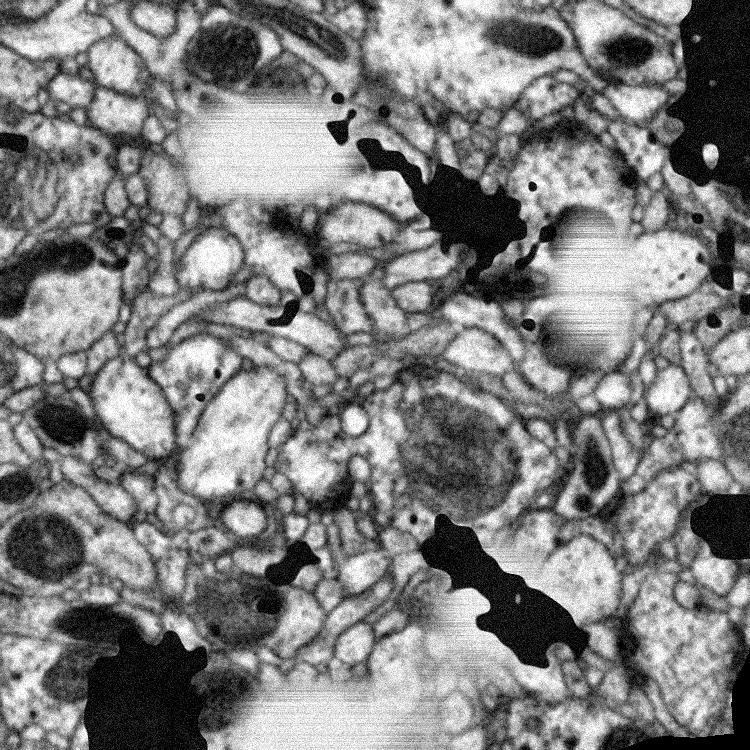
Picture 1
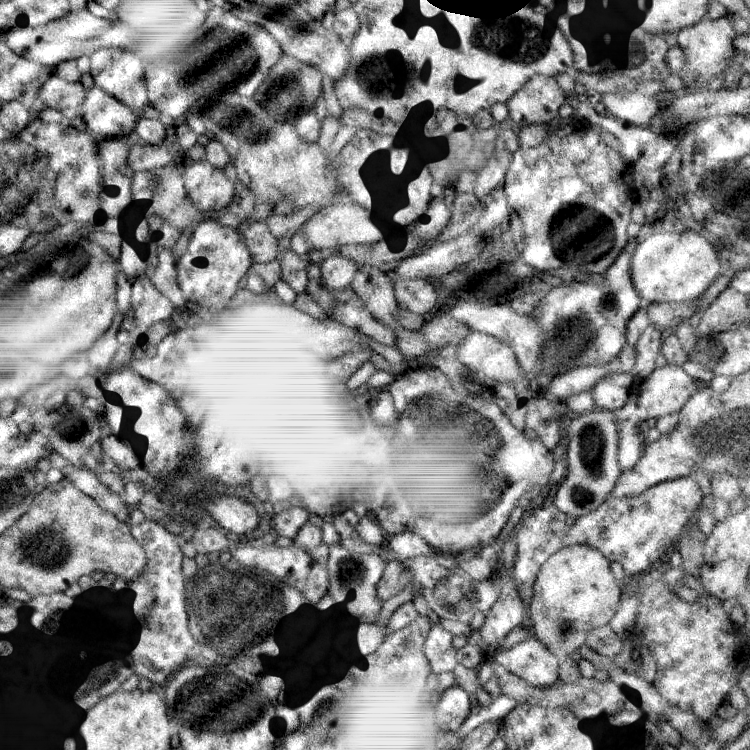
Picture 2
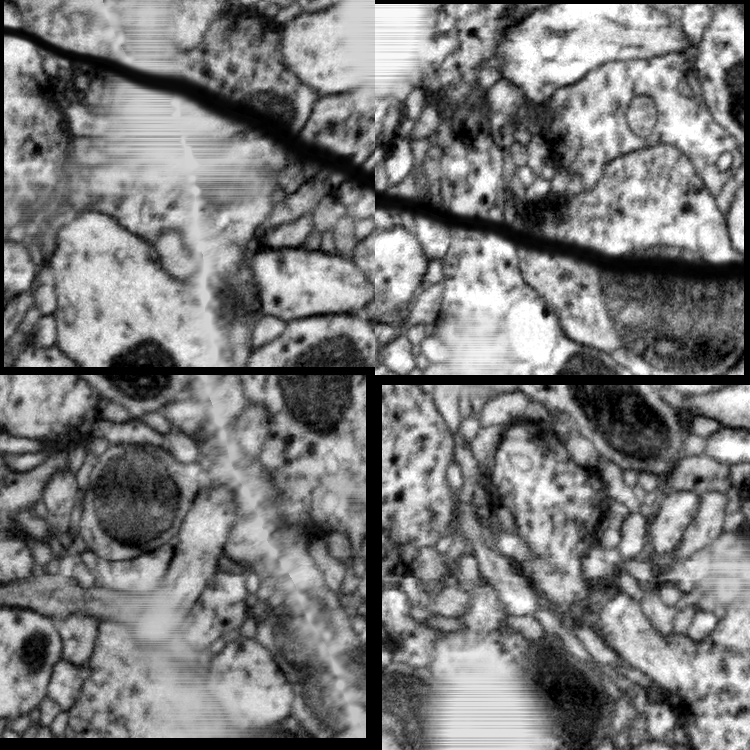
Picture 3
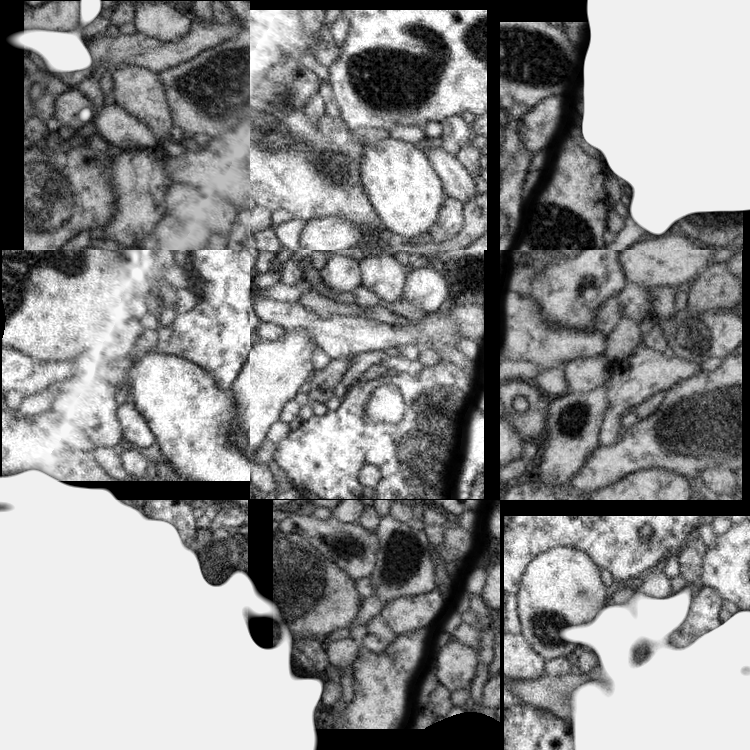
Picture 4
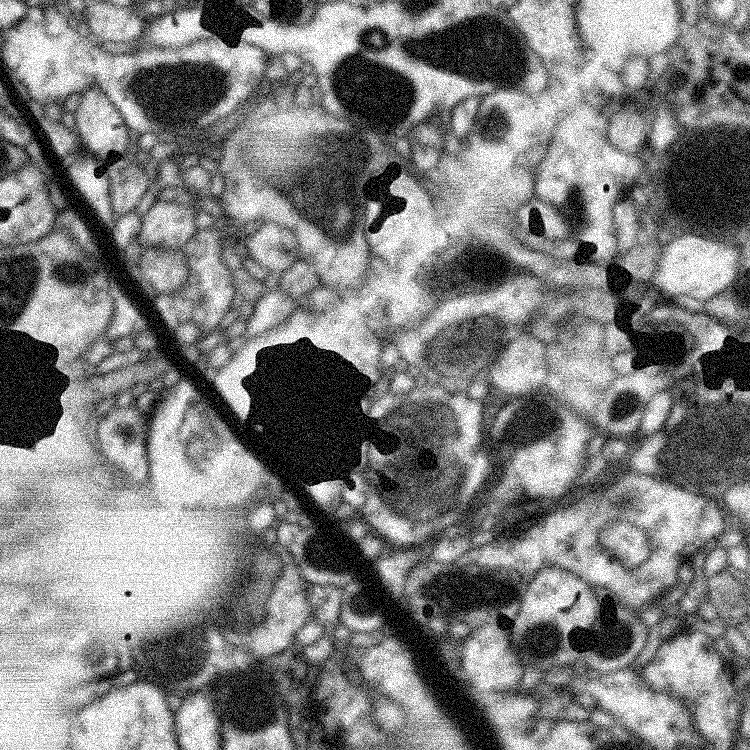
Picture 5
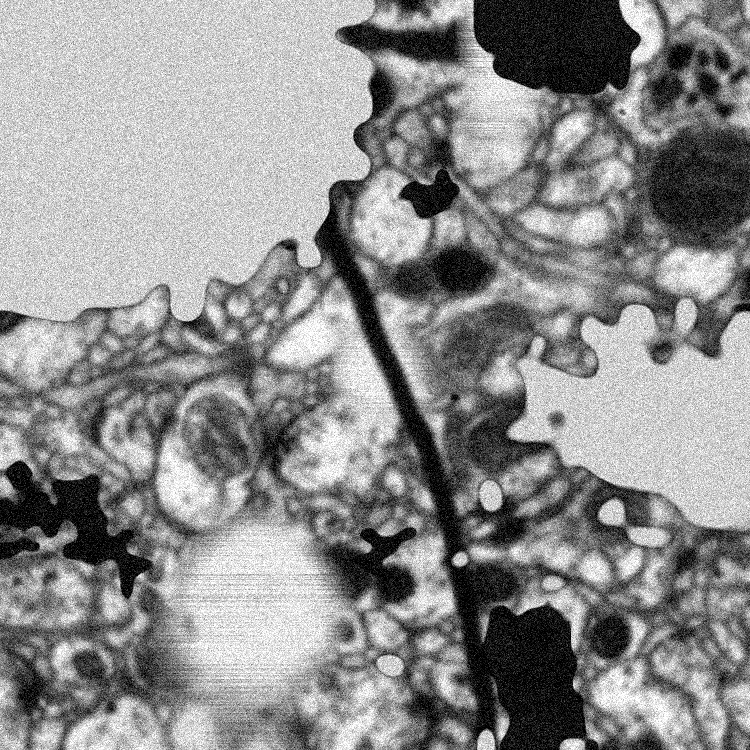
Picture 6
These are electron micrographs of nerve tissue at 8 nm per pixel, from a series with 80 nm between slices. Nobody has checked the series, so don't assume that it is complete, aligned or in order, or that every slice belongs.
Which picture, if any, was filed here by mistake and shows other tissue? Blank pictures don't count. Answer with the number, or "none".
3

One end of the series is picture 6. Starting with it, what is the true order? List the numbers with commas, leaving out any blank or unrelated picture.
6, 5, 4, 2, 1

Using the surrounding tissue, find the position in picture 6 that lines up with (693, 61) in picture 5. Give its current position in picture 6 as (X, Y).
(686, 67)

